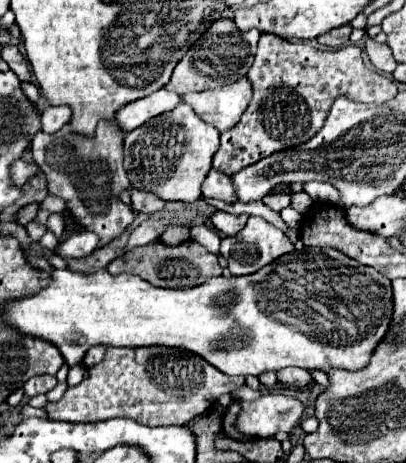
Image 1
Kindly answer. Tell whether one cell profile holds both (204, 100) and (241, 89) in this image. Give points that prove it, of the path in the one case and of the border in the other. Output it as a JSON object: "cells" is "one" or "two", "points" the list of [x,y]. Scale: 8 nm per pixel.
{"cells":"one","points":[[223,94]]}

